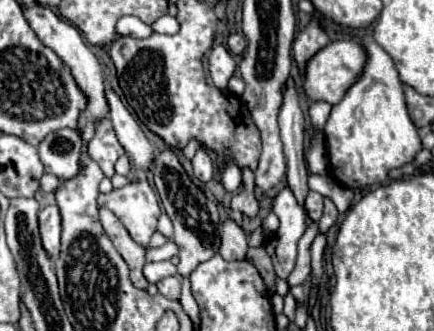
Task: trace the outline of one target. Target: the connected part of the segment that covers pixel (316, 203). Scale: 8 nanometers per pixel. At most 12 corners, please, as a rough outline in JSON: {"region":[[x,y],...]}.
{"region":[[309,192],[305,208],[313,222],[323,214],[323,196]]}

